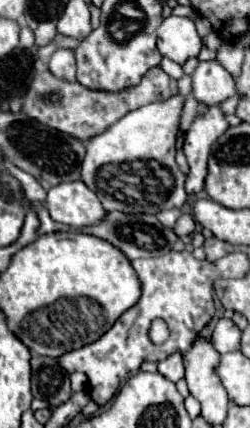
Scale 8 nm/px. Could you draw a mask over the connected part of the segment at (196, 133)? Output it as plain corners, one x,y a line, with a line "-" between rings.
219,105
209,107
209,111
201,117
195,117
193,125
185,133
185,155
189,163
189,173
185,177
185,191
189,195
197,195
203,191
205,175
207,175
207,157
211,153
211,145
223,131
227,131
229,123
225,121

